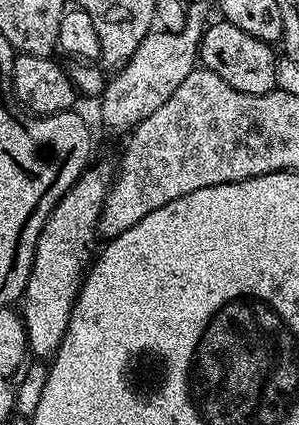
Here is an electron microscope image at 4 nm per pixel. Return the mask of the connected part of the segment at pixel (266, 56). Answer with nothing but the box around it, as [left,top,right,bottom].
[198,19,278,94]

